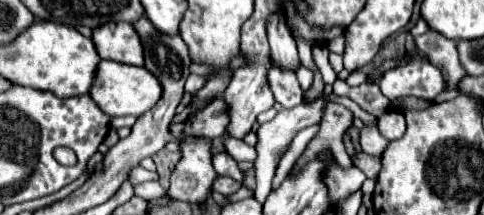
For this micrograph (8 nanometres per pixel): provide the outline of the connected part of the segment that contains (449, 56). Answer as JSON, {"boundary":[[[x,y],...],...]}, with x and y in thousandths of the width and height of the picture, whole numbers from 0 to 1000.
{"boundary":[[[886,140],[882,158],[857,177],[857,214],[886,270],[890,298],[911,316],[911,335],[919,344],[919,372],[928,391],[928,419],[915,428],[911,447],[903,447],[903,474],[948,447],[948,428],[940,419],[940,391],[961,353],[961,326],[952,316],[948,270],[944,270],[944,223],[940,223],[944,195]]]}

